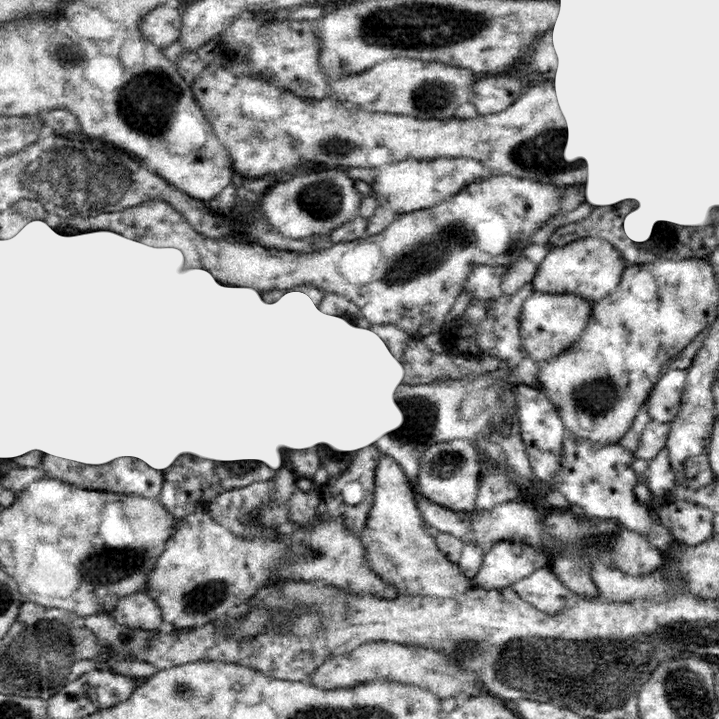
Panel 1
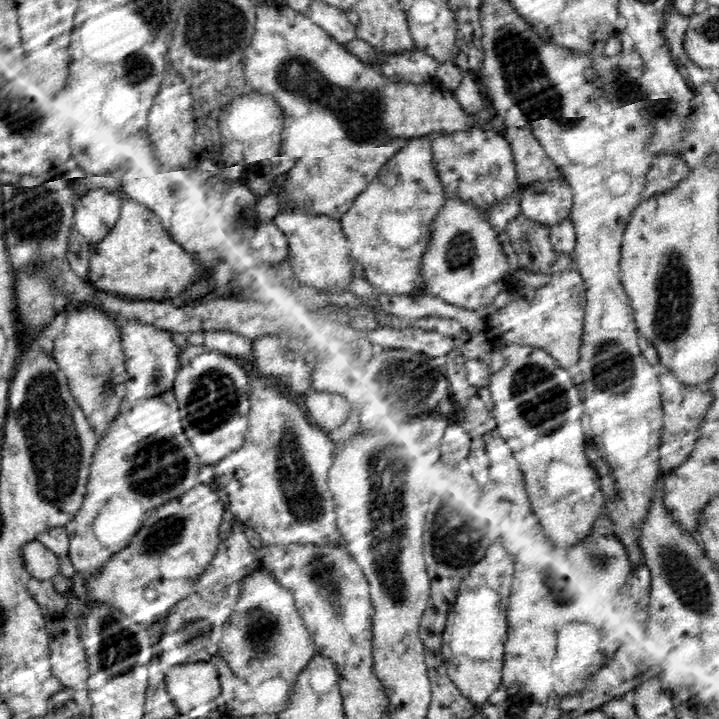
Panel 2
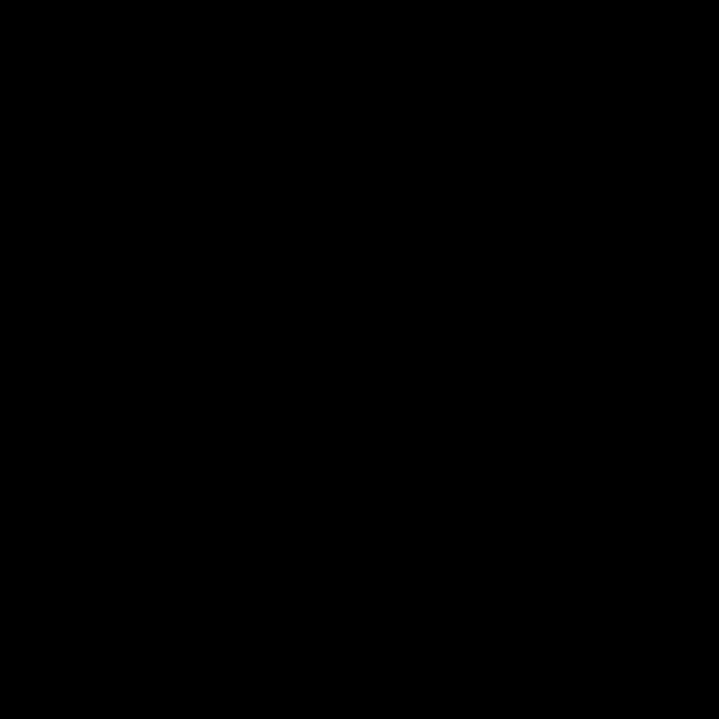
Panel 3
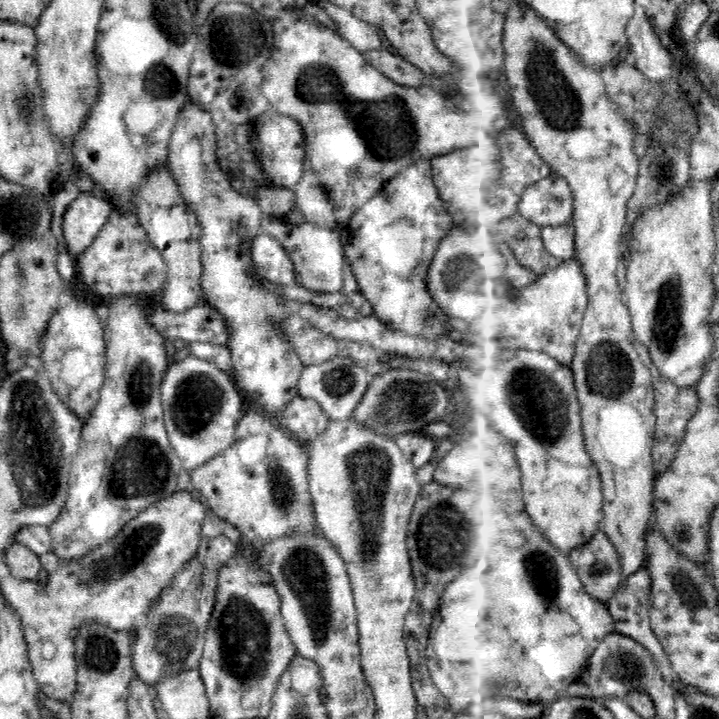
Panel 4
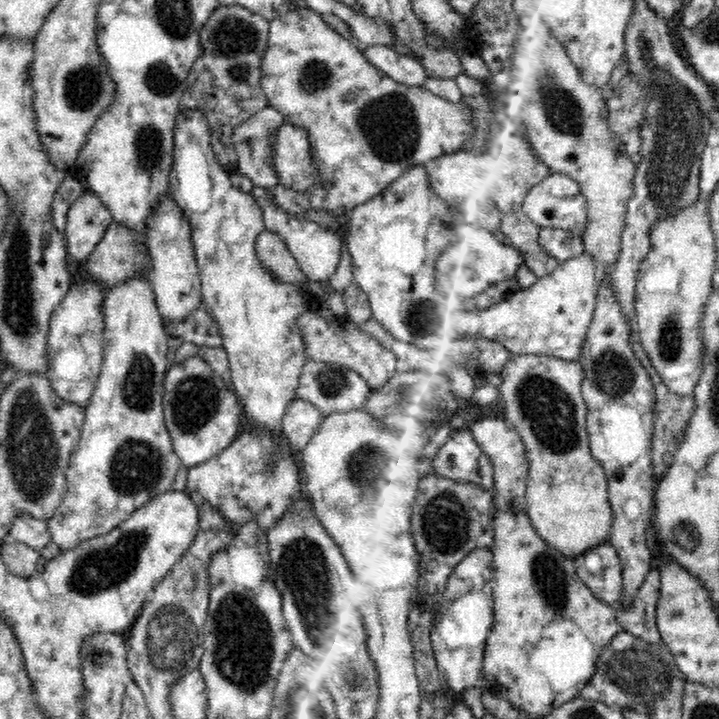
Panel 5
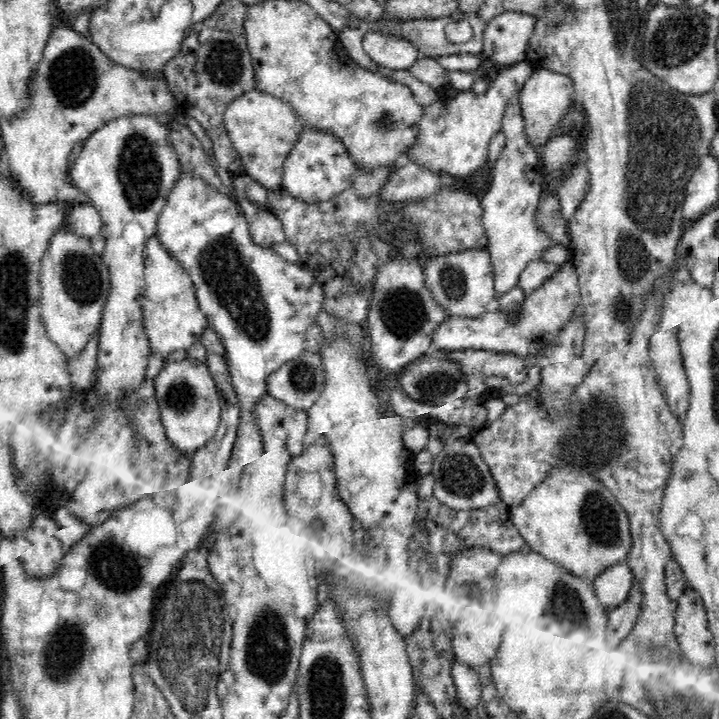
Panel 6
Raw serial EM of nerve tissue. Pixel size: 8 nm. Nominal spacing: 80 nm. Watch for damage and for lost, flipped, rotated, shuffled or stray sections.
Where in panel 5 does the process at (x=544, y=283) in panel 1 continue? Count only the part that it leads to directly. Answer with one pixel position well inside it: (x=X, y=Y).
(x=254, y=142)

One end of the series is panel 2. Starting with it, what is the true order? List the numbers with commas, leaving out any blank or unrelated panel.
2, 4, 5, 1, 6

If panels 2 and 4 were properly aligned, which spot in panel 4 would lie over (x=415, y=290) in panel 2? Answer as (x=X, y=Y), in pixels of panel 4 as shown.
(x=410, y=306)

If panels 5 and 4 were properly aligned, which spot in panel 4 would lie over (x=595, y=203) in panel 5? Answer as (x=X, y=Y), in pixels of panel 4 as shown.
(x=593, y=202)

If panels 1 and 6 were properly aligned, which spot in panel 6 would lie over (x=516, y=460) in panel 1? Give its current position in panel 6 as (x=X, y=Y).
(x=444, y=206)

